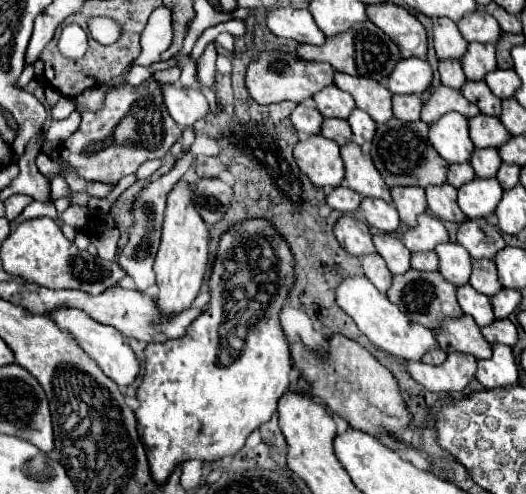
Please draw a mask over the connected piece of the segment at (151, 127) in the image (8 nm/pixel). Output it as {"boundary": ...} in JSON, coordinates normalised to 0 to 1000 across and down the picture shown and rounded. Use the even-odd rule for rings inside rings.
{"boundary":[[[291,152],[272,164],[268,172],[253,176],[253,172],[238,172],[226,176],[222,184],[211,184],[200,200],[200,217],[192,225],[181,229],[158,229],[158,245],[150,253],[150,261],[116,289],[112,298],[112,322],[116,330],[101,326],[89,310],[74,310],[70,314],[70,338],[74,346],[89,358],[89,362],[105,362],[105,358],[120,358],[120,330],[131,334],[131,342],[139,350],[146,350],[150,358],[165,362],[165,366],[192,366],[192,370],[222,370],[230,358],[238,358],[241,350],[257,350],[264,342],[264,334],[272,334],[283,322],[310,322],[314,310],[325,302],[325,294],[348,273],[344,257],[321,237],[321,225],[314,221],[310,196],[306,196],[306,180],[310,168],[298,164]]]}

